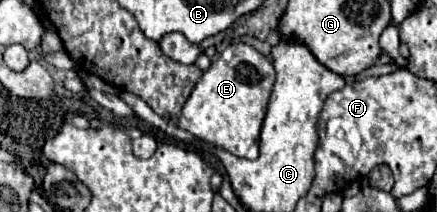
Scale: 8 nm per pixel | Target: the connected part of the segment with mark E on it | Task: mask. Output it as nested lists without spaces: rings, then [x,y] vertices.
[[[243,42],[231,44],[217,60],[211,62],[211,68],[203,72],[187,98],[179,120],[169,122],[211,146],[219,146],[235,156],[255,160],[259,156],[259,130],[265,118],[273,82],[275,68],[267,56]]]

